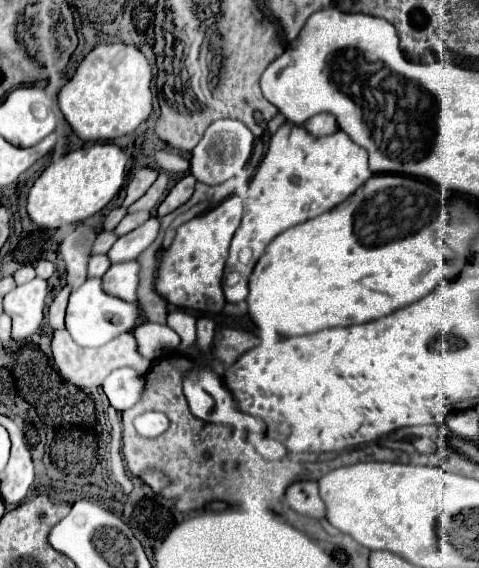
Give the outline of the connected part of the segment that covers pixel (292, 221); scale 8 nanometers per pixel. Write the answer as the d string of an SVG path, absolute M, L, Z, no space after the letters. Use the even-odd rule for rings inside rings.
M285 121L271 137L267 155L245 191L245 215L231 241L229 259L223 273L223 293L227 303L247 299L249 275L267 245L279 233L333 209L353 195L353 191L371 175L365 149L353 143L343 131L313 137L301 125Z

